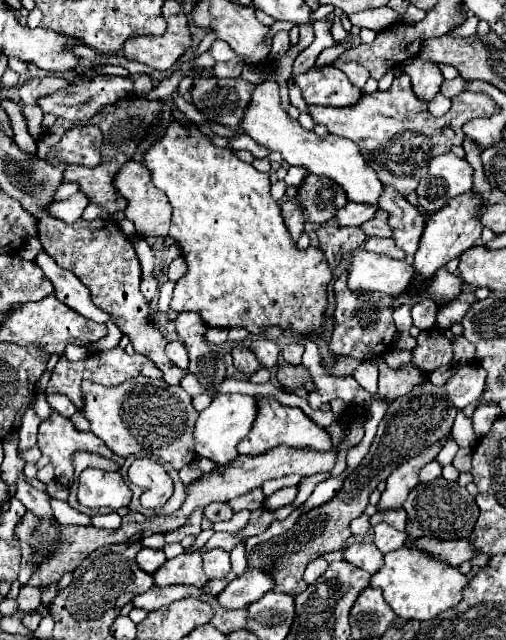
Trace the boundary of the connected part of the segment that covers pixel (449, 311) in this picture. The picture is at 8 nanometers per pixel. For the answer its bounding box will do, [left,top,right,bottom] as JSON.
[436,284,476,330]

